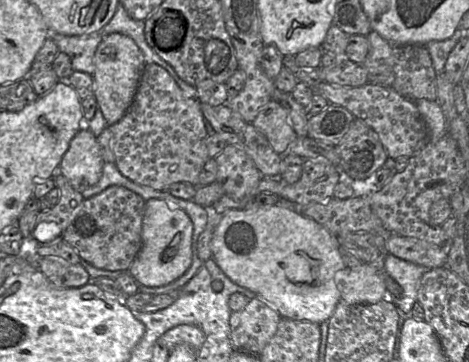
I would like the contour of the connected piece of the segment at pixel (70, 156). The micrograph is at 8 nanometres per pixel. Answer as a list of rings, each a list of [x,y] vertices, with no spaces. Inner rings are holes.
[[[83,126],[72,138],[57,172],[81,193],[99,181],[103,164],[97,138]]]

